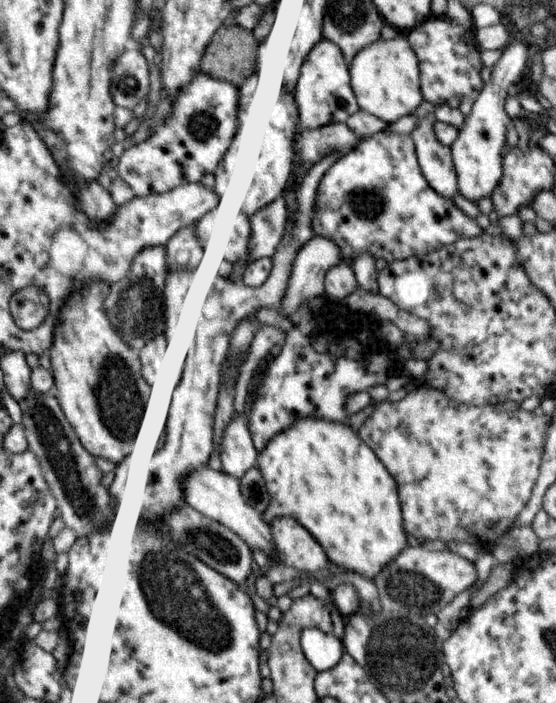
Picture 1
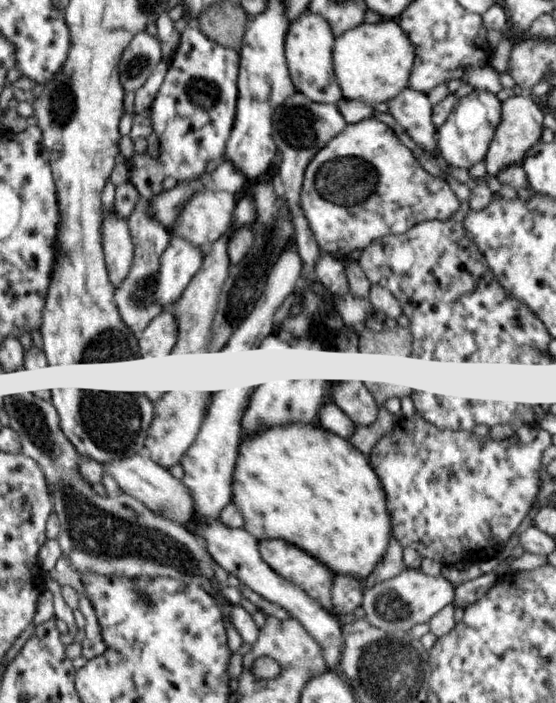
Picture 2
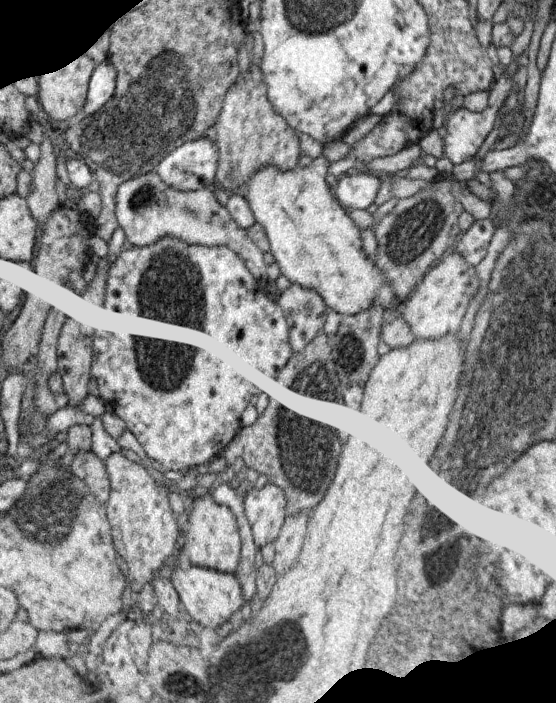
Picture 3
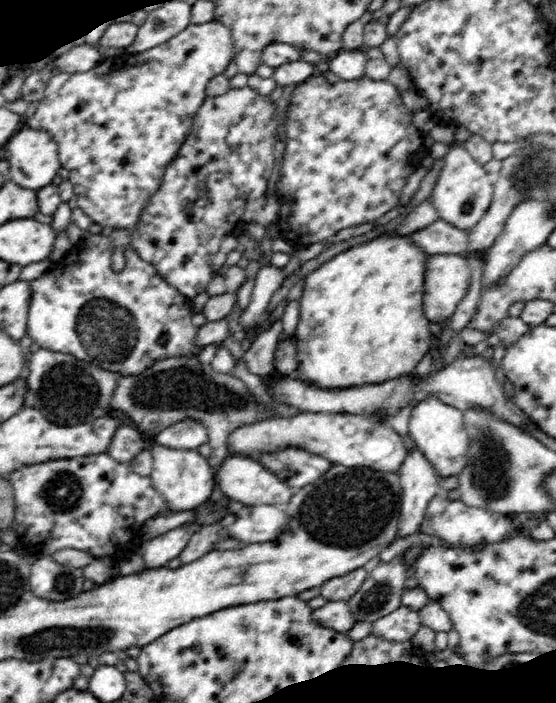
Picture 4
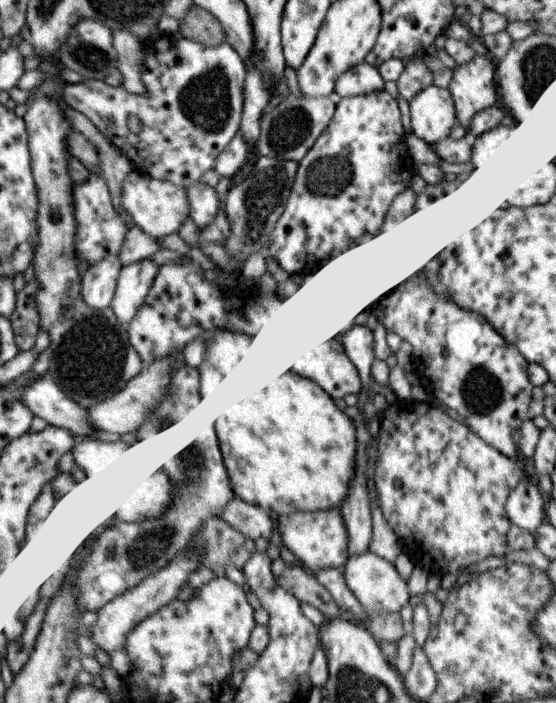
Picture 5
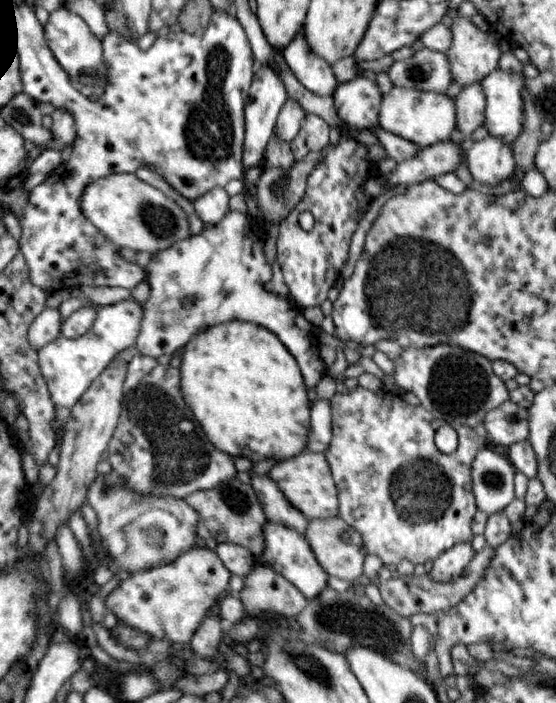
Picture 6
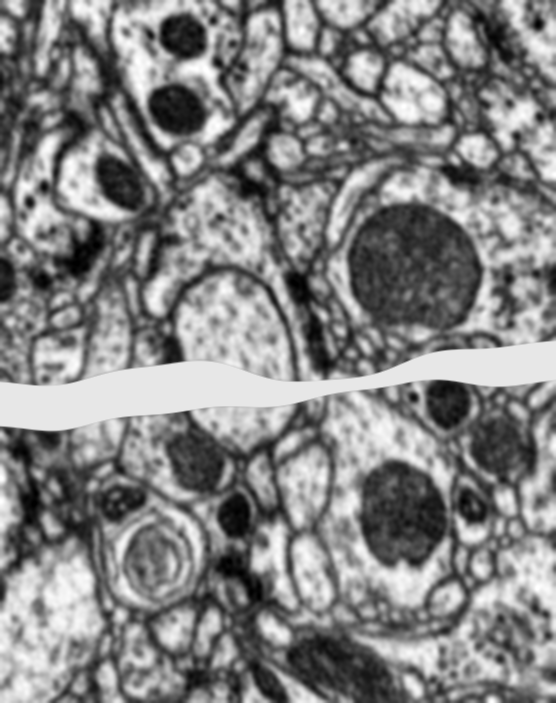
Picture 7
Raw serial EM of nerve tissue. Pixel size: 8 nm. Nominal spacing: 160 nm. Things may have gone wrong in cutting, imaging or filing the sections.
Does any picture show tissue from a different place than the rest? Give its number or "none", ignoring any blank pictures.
3

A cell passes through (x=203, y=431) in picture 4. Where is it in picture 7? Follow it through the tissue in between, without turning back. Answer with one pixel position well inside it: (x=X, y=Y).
(x=189, y=160)

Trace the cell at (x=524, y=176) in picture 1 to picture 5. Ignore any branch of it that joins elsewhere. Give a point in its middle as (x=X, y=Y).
(x=473, y=87)

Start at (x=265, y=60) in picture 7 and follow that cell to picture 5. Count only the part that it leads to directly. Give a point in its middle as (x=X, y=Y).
(x=231, y=160)

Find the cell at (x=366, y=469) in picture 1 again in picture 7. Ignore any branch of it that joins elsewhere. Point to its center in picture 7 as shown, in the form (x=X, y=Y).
(x=238, y=347)

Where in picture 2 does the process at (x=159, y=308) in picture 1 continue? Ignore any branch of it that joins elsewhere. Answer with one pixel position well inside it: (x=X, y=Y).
(x=136, y=299)

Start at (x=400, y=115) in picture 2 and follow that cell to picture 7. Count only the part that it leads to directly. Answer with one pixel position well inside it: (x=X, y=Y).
(x=302, y=29)

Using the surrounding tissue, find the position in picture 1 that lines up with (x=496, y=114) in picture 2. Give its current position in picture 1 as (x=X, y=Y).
(x=499, y=129)

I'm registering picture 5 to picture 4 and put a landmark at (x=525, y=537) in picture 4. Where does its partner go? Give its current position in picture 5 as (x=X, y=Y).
(x=16, y=519)

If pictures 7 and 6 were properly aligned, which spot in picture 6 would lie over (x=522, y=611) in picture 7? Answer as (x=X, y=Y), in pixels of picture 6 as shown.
(x=521, y=570)

